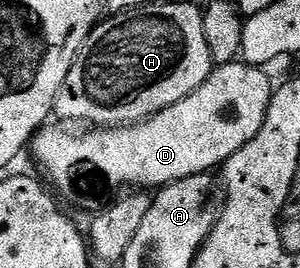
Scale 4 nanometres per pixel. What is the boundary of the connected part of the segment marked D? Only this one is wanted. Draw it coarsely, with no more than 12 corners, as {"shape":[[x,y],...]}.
{"shape":[[217,66],[134,126],[46,124],[31,154],[90,212],[224,167],[259,136],[262,67]]}

